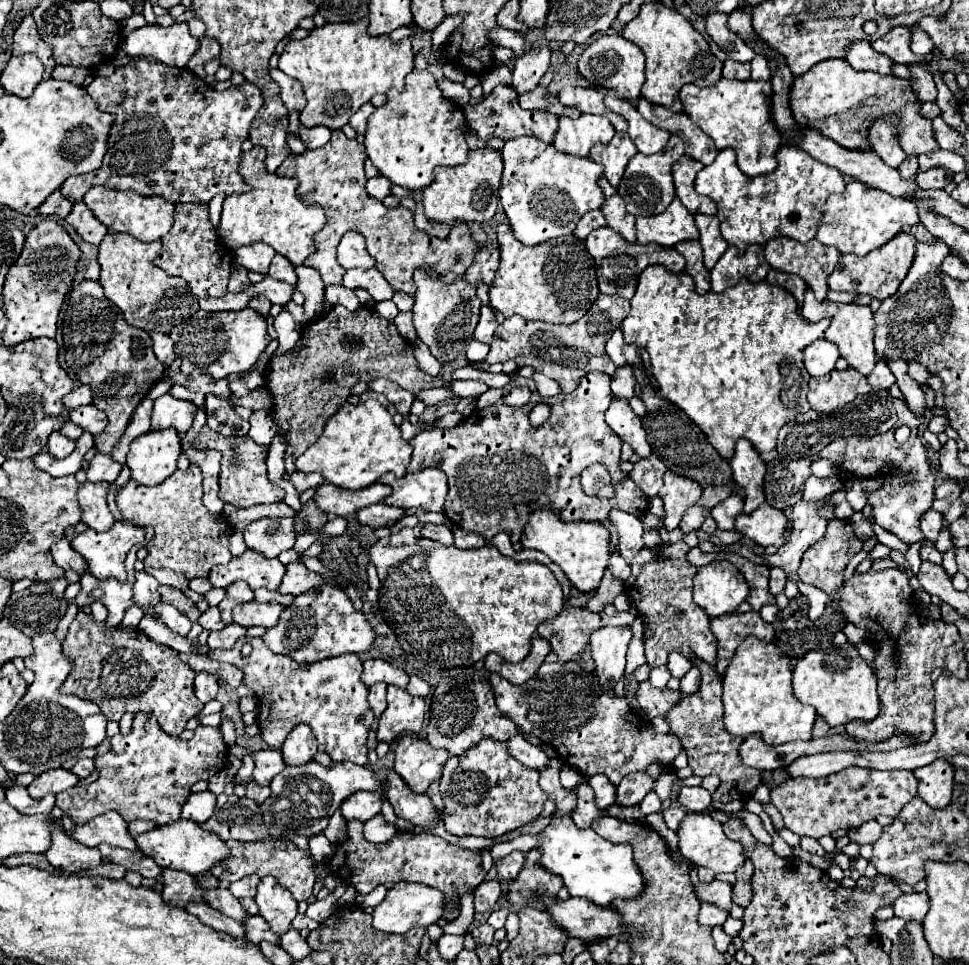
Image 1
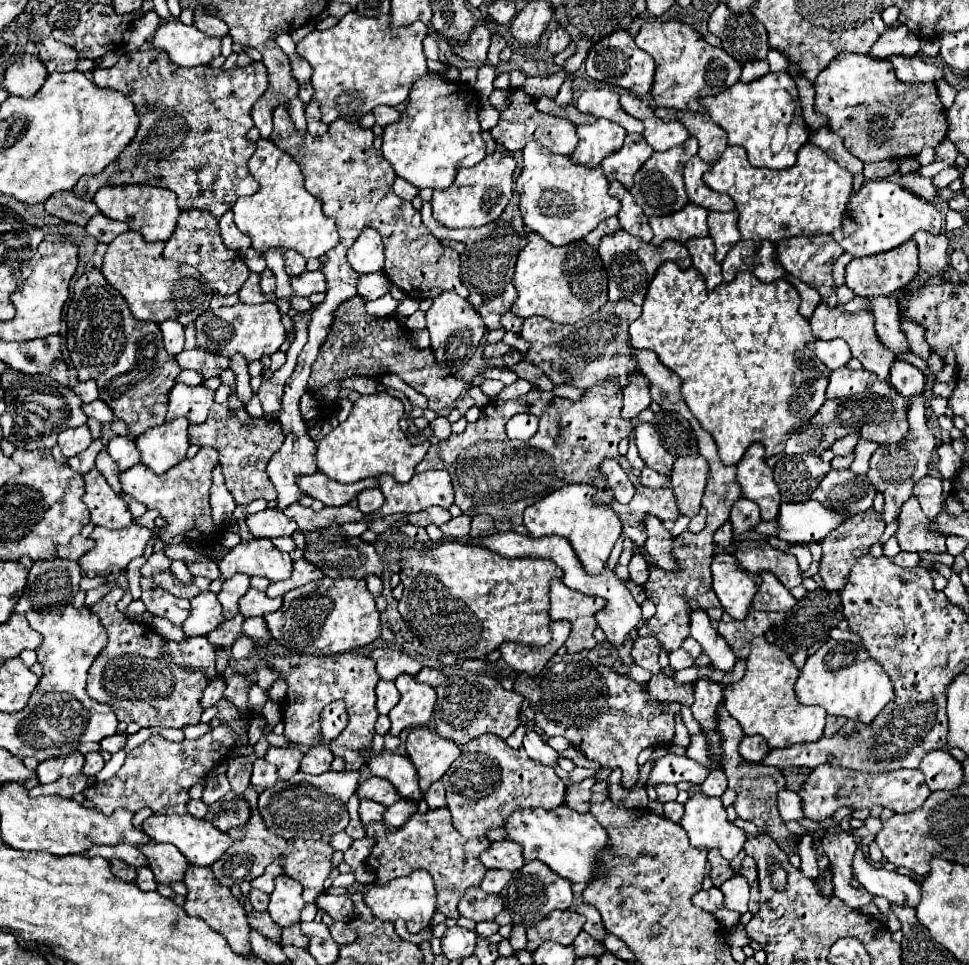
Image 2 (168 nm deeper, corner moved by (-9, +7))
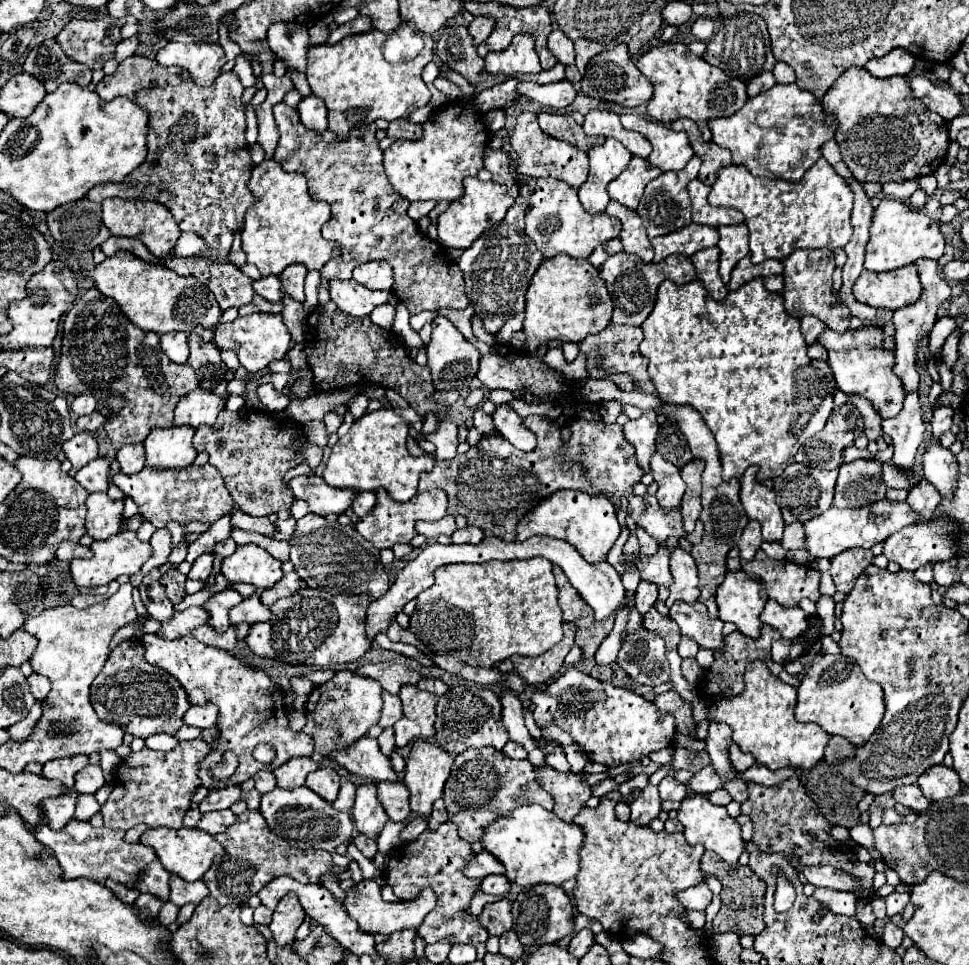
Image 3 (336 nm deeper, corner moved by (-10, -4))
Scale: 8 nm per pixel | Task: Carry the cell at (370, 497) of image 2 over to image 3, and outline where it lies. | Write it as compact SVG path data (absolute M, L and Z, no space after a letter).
M363 490L357 492L357 496L351 504L351 508L357 516L367 516L373 510L373 506L375 506L375 492L363 492Z

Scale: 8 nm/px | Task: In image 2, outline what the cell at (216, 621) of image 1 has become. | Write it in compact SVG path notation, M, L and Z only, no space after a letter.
M204 591L198 597L194 597L190 603L192 603L192 613L182 625L182 631L188 637L208 635L212 629L216 629L224 621L222 605L216 593Z

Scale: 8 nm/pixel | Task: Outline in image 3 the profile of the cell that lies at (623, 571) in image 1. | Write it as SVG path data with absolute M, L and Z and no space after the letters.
M641 582L639 584L639 588L637 588L637 592L635 592L635 608L637 608L637 612L639 614L647 614L649 610L651 610L651 606L655 604L655 600L657 600L657 586L655 584L651 584L651 582Z

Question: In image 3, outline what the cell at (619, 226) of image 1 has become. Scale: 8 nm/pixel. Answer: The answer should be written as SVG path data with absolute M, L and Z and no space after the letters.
M613 200L607 204L605 212L609 216L619 218L619 222L623 226L621 228L621 240L623 240L625 250L629 250L629 254L639 256L645 262L651 262L653 260L653 246L645 234L645 228L643 228L639 214L635 214L635 210L629 210L629 208L621 206L619 202L613 202Z

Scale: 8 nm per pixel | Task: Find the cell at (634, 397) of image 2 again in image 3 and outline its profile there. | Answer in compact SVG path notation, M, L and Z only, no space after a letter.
M641 416L639 420L629 420L623 426L623 434L629 442L635 444L637 448L637 460L643 472L649 470L649 458L655 454L655 436L659 430L659 424L655 420L657 416Z

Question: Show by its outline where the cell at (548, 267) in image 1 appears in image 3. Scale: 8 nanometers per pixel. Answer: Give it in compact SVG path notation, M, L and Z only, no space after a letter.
M565 254L549 258L539 266L527 290L523 326L523 332L527 334L525 350L527 354L535 354L537 346L547 344L551 340L581 342L589 334L605 330L605 326L611 320L611 312L611 296L605 288L605 282L599 276L599 270L593 268L591 262L569 258Z

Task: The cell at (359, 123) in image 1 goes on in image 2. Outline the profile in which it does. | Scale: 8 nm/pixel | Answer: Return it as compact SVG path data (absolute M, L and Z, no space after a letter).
M388 105L374 107L372 109L372 115L376 119L376 125L380 125L380 127L386 127L388 123L394 123L394 121L400 119L400 113L394 107L388 107Z

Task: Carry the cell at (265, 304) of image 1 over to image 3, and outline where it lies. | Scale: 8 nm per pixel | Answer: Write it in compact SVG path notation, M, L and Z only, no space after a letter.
M261 276L259 280L253 280L253 290L269 302L281 302L283 298L279 276Z

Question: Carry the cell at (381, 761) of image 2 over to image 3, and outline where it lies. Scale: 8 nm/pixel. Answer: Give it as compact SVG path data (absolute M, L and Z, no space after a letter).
M359 738L353 746L345 746L345 750L333 750L333 760L347 768L351 774L365 778L367 782L397 782L399 776L391 768L389 758L379 750L375 738Z

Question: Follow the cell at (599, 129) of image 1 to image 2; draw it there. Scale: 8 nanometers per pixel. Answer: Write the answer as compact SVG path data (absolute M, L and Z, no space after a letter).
M598 119L592 125L580 125L576 131L580 141L570 159L586 167L598 167L608 153L620 149L626 137L624 127L608 119Z

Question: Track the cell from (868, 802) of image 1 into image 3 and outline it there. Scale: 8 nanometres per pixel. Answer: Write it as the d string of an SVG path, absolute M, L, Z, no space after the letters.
M913 784L913 786L903 786L903 788L895 788L895 790L893 790L893 796L895 796L895 800L897 800L901 806L909 808L909 810L915 812L915 814L927 810L927 806L929 806L929 800L921 794L921 788L919 788L917 784Z

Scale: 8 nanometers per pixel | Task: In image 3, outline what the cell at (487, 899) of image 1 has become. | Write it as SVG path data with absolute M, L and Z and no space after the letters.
M487 876L481 880L479 886L485 894L495 894L495 896L503 896L505 892L509 892L511 882L507 880L507 876Z

